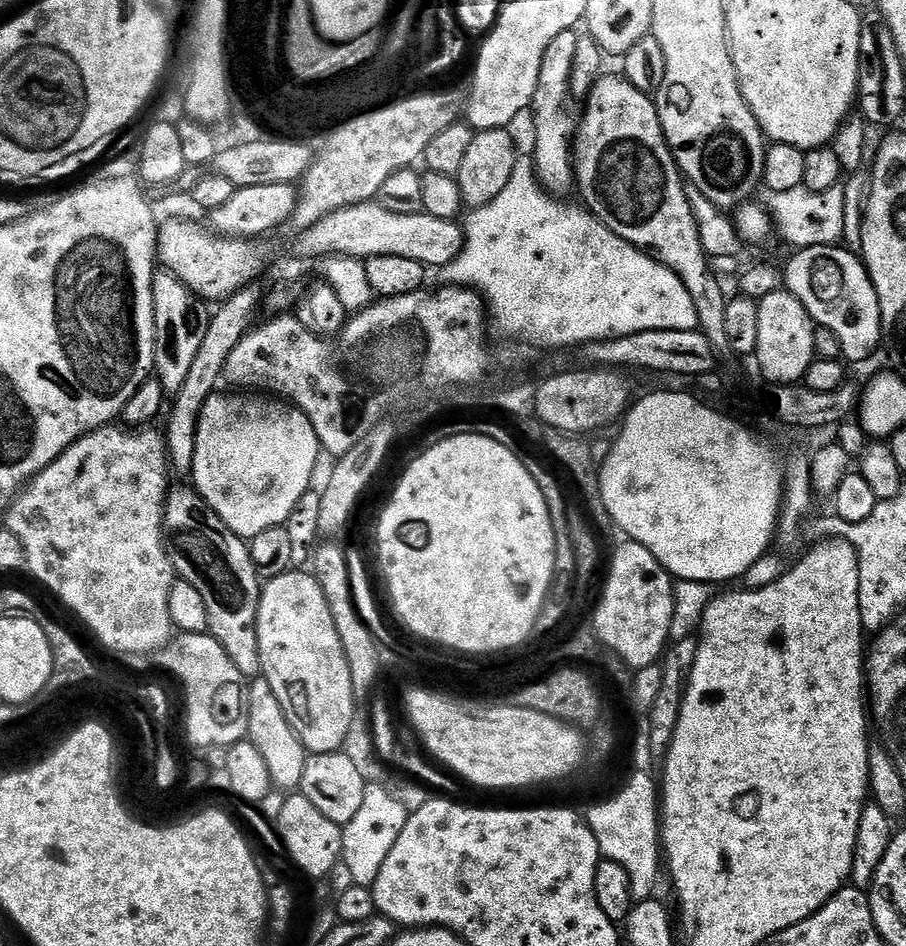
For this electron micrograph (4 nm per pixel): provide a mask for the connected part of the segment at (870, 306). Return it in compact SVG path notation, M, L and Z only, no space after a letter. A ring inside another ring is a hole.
M844 246L822 247L811 254L800 254L797 260L783 269L783 279L786 281L787 291L797 296L806 306L806 310L820 328L830 330L839 340L842 356L849 365L864 364L880 348L880 339L884 336L884 320L886 314L880 308L880 299L876 293L874 282L870 278L867 267L859 255L847 252Z

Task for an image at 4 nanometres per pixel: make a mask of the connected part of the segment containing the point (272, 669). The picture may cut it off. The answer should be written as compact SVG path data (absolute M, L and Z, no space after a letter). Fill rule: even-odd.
M289 574L282 576L278 580L267 581L260 598L260 652L264 656L263 671L268 672L268 684L275 692L280 689L280 682L290 682L294 684L294 706L289 706L286 710L298 710L298 714L290 717L291 720L306 720L306 724L298 726L298 722L292 722L297 735L309 753L317 757L326 756L328 753L339 753L345 747L342 736L346 735L346 730L354 730L354 719L356 712L352 709L352 704L348 701L348 694L353 687L351 678L351 666L348 664L347 655L343 650L342 638L339 637L335 628L334 614L331 613L326 594L319 584L315 575L296 576ZM318 694L318 718L314 714L314 720L308 720L304 716L304 704L306 700L316 700Z

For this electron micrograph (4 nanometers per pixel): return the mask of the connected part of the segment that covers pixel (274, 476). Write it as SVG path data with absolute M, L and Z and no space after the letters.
M214 394L205 401L196 426L196 443L194 445L194 455L191 457L191 459L193 458L192 472L196 475L196 488L200 491L199 499L207 504L222 522L226 522L226 526L230 526L230 530L234 530L236 536L251 538L261 536L264 532L271 531L272 528L287 525L295 517L304 497L309 495L311 488L308 487L311 486L312 479L316 476L316 463L319 462L320 456L322 457L322 449L320 439L310 422L310 418L299 408L287 402L277 402L272 398L251 400L248 397L251 395L236 395L240 396L215 396Z

